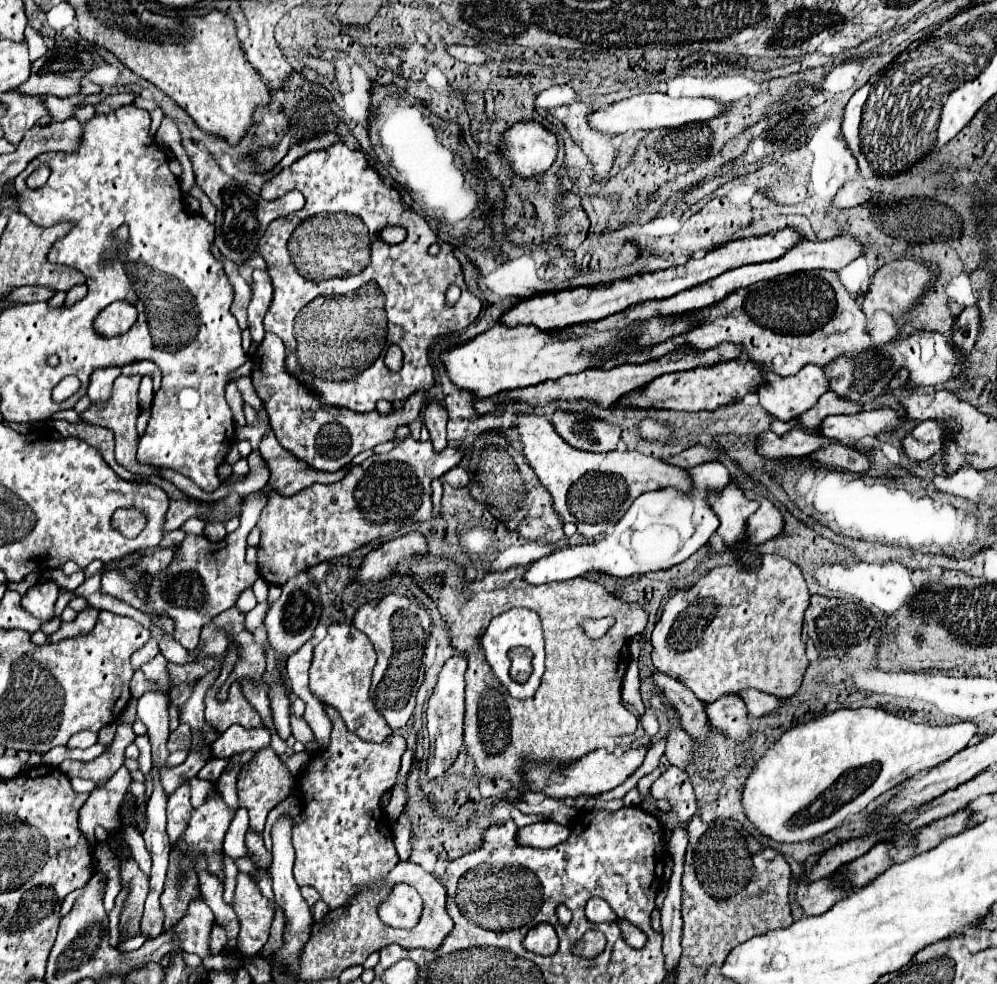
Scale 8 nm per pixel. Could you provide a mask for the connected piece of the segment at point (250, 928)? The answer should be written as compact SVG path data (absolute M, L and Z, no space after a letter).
M238 874L232 906L240 922L238 948L240 952L254 956L262 950L268 940L270 924L274 920L274 908L262 896L262 892L248 874Z

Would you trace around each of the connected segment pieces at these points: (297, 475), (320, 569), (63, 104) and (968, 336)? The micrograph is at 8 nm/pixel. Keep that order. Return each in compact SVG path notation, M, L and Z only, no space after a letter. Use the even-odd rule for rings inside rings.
M268 428L262 442L260 442L260 454L264 460L274 462L274 474L270 474L268 480L268 492L266 498L270 498L272 492L280 492L282 496L292 496L294 492L300 492L302 488L322 482L338 482L344 478L344 472L320 472L310 468L306 462L294 458L288 450L280 446L280 442L274 436L274 430Z
M328 562L324 564L318 564L318 566L312 566L312 568L308 568L306 570L306 574L312 578L312 582L316 582L316 584L320 584L322 580L324 580L324 576L326 576L326 572L328 572Z
M74 94L72 98L56 98L56 96L44 96L44 106L50 114L50 118L56 122L56 120L66 120L74 114L74 110L80 106L80 104L96 104L100 102L100 96L96 94L90 94L90 96L84 96L84 94Z
M968 306L956 320L956 328L952 332L952 338L958 344L958 350L970 352L974 348L974 342L980 332L980 308L978 306Z

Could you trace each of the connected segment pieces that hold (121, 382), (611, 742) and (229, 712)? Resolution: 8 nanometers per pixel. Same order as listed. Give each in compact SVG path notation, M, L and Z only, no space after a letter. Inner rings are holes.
M118 376L114 382L114 390L112 390L112 398L102 406L90 406L82 418L90 424L98 424L98 426L106 426L108 430L114 432L114 440L116 440L116 462L120 466L124 466L126 470L134 472L134 474L158 474L152 466L138 464L136 460L136 444L138 444L138 434L136 434L136 418L140 414L138 408L138 386L140 386L140 376Z
M428 558L420 560L414 568L410 568L408 574L414 574L418 578L418 584L428 592L428 596L438 604L444 620L448 622L448 632L452 646L456 652L468 654L468 670L466 670L466 716L464 716L464 750L474 762L472 776L476 778L504 778L510 782L512 790L518 794L528 792L526 778L522 774L522 768L526 762L540 762L550 760L558 764L570 764L572 760L580 760L580 756L590 754L592 750L608 750L612 752L620 738L634 732L638 728L638 718L628 712L620 702L620 688L622 678L626 674L624 662L628 660L628 644L630 640L640 634L646 626L646 612L638 608L636 604L626 604L618 598L612 598L610 592L596 580L590 578L574 578L572 582L554 582L554 584L542 584L532 586L522 580L524 566L506 570L502 574L486 574L484 580L472 580L466 582L460 566L448 560L430 562ZM524 606L538 612L544 628L544 640L546 640L546 672L542 676L542 684L534 698L528 700L514 700L506 696L506 688L494 678L488 664L484 662L484 656L480 654L480 636L484 634L486 626L494 618L494 614L502 614L510 608ZM604 616L616 616L616 624L600 638L588 638L582 630L582 618L604 618Z
M230 652L230 654L226 656L220 676L216 678L214 686L212 686L212 688L208 690L208 694L206 694L206 722L208 722L216 732L224 732L224 730L230 728L232 724L240 724L240 726L246 726L246 728L260 728L260 726L264 726L260 714L258 714L256 708L244 698L244 694L242 694L242 690L240 690L238 684L232 684L232 686L230 686L230 690L228 690L228 700L224 700L224 702L218 700L220 686L222 686L222 684L228 680L228 676L232 674L236 660L238 660L236 652Z

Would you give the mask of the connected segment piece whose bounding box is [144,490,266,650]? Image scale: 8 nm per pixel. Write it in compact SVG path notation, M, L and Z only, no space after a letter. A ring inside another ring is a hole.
M264 490L252 494L240 514L238 530L226 534L224 540L212 542L206 536L188 534L180 542L180 552L168 570L148 578L148 596L150 604L144 606L146 612L164 612L176 620L176 640L186 648L194 650L200 642L200 630L204 624L212 622L220 612L234 606L238 592L250 588L258 578L258 568L244 560L246 554L246 536L256 526L262 508L266 506Z

